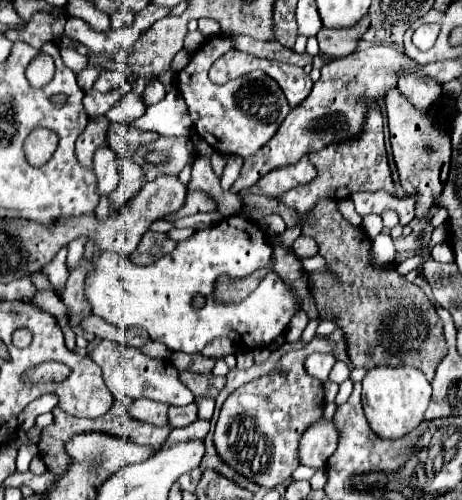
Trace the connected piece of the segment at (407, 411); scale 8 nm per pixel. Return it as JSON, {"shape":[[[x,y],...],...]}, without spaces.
{"shape":[[[382,367],[382,369],[372,369],[362,379],[362,405],[364,405],[364,413],[366,413],[370,429],[378,437],[382,437],[382,439],[400,439],[400,437],[408,435],[410,431],[414,431],[424,421],[424,411],[428,409],[430,397],[432,397],[430,381],[418,369],[414,369],[414,367],[398,367],[398,369]]]}

